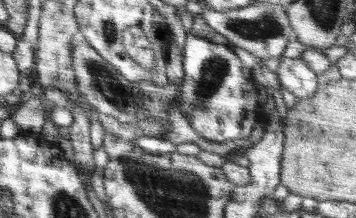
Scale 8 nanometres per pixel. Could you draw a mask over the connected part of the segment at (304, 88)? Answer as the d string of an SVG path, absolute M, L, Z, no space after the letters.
M281 57L276 71L280 84L297 98L309 98L317 90L317 75L300 58Z

